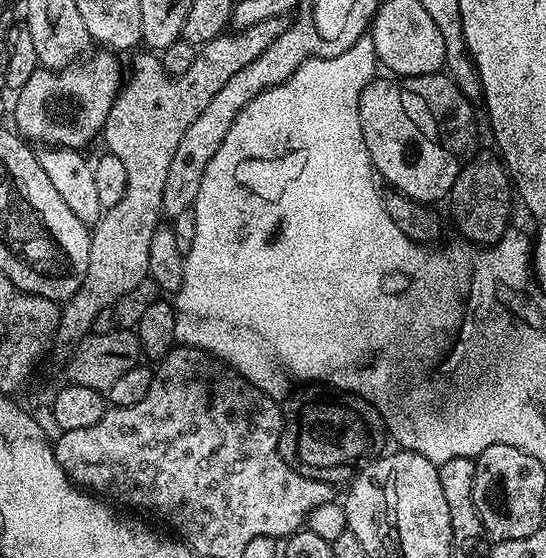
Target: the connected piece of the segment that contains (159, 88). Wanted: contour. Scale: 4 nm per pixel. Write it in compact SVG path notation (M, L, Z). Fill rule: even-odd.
M275 16L262 22L254 22L254 26L221 34L197 51L186 74L177 76L171 76L164 69L159 55L148 50L135 53L137 56L132 60L132 77L129 80L127 77L120 93L116 95L116 101L110 106L110 114L106 118L102 133L102 141L104 140L105 144L103 147L112 152L114 158L122 158L124 163L126 194L122 194L118 206L103 209L100 219L91 229L90 266L86 266L86 278L82 278L82 286L78 286L78 290L69 300L63 301L60 308L60 325L56 327L57 341L61 340L62 343L68 344L67 346L79 344L92 332L94 318L102 310L115 306L118 298L126 294L126 290L134 290L138 282L149 279L150 242L162 220L162 189L166 186L166 173L170 171L170 158L174 158L174 150L178 150L178 141L182 139L182 134L186 134L190 122L194 122L194 118L198 118L198 114L206 110L210 98L214 98L214 94L218 94L218 90L222 90L222 86L226 86L226 82L230 82L230 78L238 74L242 66L254 62L254 58L258 58L258 54L262 54L262 50L266 50L266 46L270 46L270 42L278 38L278 34L282 34L285 27L285 21Z

